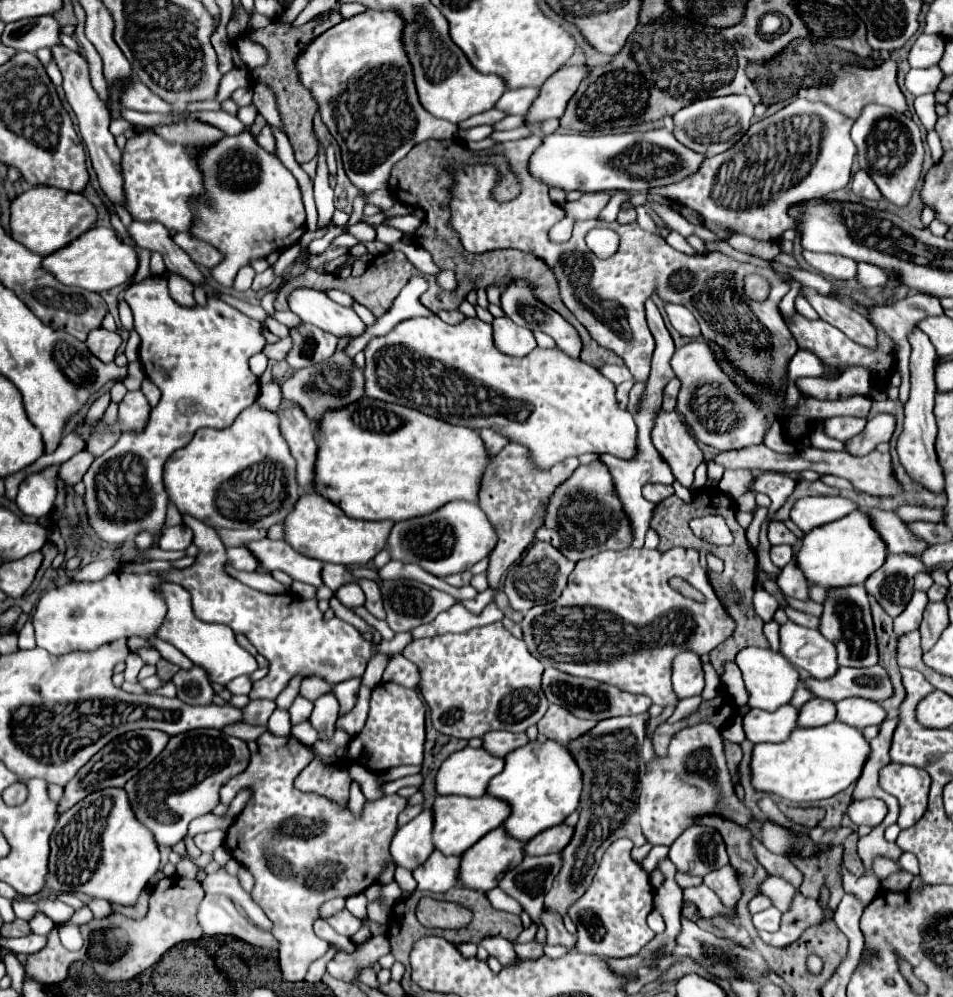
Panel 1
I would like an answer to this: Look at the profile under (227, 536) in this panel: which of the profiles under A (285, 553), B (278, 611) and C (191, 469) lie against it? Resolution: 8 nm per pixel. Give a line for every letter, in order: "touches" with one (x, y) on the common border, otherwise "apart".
A: touches (255, 540)
B: touches (219, 538)
C: touches (241, 528)

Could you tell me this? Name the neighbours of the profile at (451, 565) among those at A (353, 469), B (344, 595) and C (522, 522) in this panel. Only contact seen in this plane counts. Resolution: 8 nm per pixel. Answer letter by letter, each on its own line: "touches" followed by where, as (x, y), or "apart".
A: touches (436, 509)
B: apart
C: touches (491, 525)

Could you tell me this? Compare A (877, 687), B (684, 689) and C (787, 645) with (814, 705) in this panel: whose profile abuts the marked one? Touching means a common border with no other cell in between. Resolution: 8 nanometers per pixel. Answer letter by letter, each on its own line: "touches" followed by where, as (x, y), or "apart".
A: touches (824, 698)
B: apart
C: apart

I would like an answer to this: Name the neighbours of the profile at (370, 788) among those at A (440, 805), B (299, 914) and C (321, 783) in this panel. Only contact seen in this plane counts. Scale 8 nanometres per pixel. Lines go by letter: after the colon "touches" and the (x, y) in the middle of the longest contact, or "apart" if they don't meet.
A: apart
B: touches (373, 799)
C: touches (347, 772)

